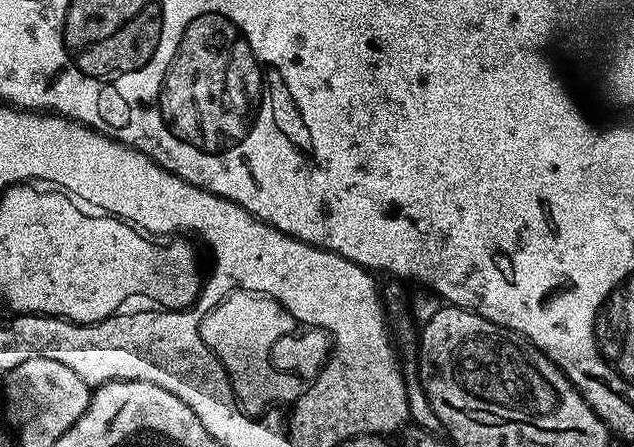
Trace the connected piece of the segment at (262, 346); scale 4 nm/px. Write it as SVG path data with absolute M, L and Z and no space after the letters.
M235 290L216 304L210 316L201 318L199 334L206 349L213 353L217 363L225 369L231 391L246 416L260 417L257 415L268 404L289 406L302 395L302 381L291 372L278 372L269 358L269 352L275 342L294 332L293 314L277 301L276 296L270 296L260 290Z

